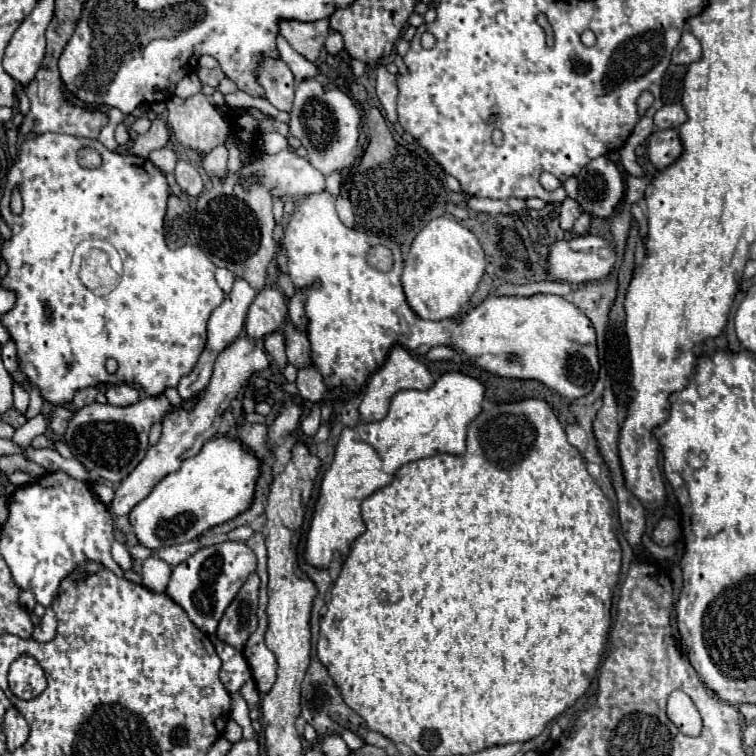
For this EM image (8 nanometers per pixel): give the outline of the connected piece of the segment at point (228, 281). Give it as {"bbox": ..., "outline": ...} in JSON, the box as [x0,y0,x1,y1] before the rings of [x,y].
{"bbox":[216,269,234,293],"outline":[[[218,269],[216,271],[216,281],[218,281],[218,285],[224,293],[230,293],[230,287],[234,283],[234,275],[228,269]]]}

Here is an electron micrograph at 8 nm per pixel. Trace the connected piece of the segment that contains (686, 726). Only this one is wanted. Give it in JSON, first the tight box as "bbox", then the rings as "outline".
{"bbox":[668,691,702,735],"outline":[[[674,691],[670,695],[668,717],[684,735],[698,735],[702,731],[702,717],[684,691]]]}

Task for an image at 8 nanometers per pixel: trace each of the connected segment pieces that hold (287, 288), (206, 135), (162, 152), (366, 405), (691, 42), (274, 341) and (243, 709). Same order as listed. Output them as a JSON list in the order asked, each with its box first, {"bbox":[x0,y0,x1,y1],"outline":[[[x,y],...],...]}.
[{"bbox":[278,269,294,299],"outline":[[[278,269],[278,287],[280,287],[280,291],[286,295],[286,299],[292,299],[292,295],[294,295],[294,285],[292,285],[292,281],[288,279],[288,275],[286,273],[282,273],[280,269]]]},{"bbox":[168,93,230,153],"outline":[[[198,93],[190,99],[178,99],[178,97],[172,97],[168,103],[168,125],[172,127],[174,131],[174,137],[178,139],[180,145],[192,149],[192,151],[198,151],[198,153],[208,153],[212,151],[214,147],[222,145],[230,133],[230,125],[222,119],[220,111],[210,103],[210,99],[204,95],[204,93]]]},{"bbox":[148,147,178,175],"outline":[[[167,147],[155,150],[148,159],[150,159],[156,167],[160,167],[166,175],[174,171],[178,160],[174,151]]]},{"bbox":[360,345,434,423],"outline":[[[394,345],[392,351],[390,351],[390,355],[388,355],[388,361],[370,377],[370,381],[366,385],[364,399],[360,403],[360,417],[362,417],[362,421],[370,423],[370,421],[384,419],[394,393],[398,393],[402,389],[420,389],[422,391],[426,387],[432,387],[432,383],[434,383],[434,377],[424,367],[424,363],[420,363],[418,359],[414,359],[402,345]]]},{"bbox":[672,31,702,65],"outline":[[[684,31],[678,47],[672,53],[672,63],[690,65],[694,63],[694,59],[700,59],[700,57],[702,57],[702,49],[700,49],[698,39],[690,31]]]},{"bbox":[264,337,286,367],"outline":[[[266,337],[264,339],[264,347],[266,351],[272,355],[272,359],[276,361],[278,367],[286,367],[286,351],[284,351],[284,337]]]},{"bbox":[230,693,256,739],"outline":[[[240,693],[232,695],[232,713],[230,715],[244,729],[244,735],[242,735],[244,739],[254,739],[256,737],[256,733],[250,725],[250,717],[248,717],[248,705],[246,705],[246,701]]]}]

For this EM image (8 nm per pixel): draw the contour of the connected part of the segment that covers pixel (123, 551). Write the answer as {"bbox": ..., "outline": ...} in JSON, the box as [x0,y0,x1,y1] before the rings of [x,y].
{"bbox":[112,541,132,571],"outline":[[[114,541],[114,547],[112,547],[112,557],[114,557],[114,561],[116,561],[116,563],[118,563],[124,571],[132,569],[132,557],[130,557],[130,553],[128,553],[126,545],[122,545],[122,543]]]}

